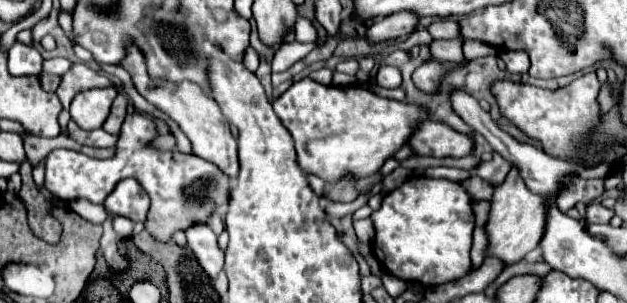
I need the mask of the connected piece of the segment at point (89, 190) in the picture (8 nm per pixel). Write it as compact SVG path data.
M134 112L126 116L120 136L114 146L114 156L106 160L94 160L74 150L52 150L46 156L46 190L64 200L86 198L94 204L102 204L110 190L122 178L136 178L148 192L152 204L146 218L146 230L158 242L172 242L176 232L186 232L190 226L206 220L218 210L220 204L228 204L230 178L216 164L210 164L194 154L182 154L178 150L152 148L152 140L158 136L154 118Z

